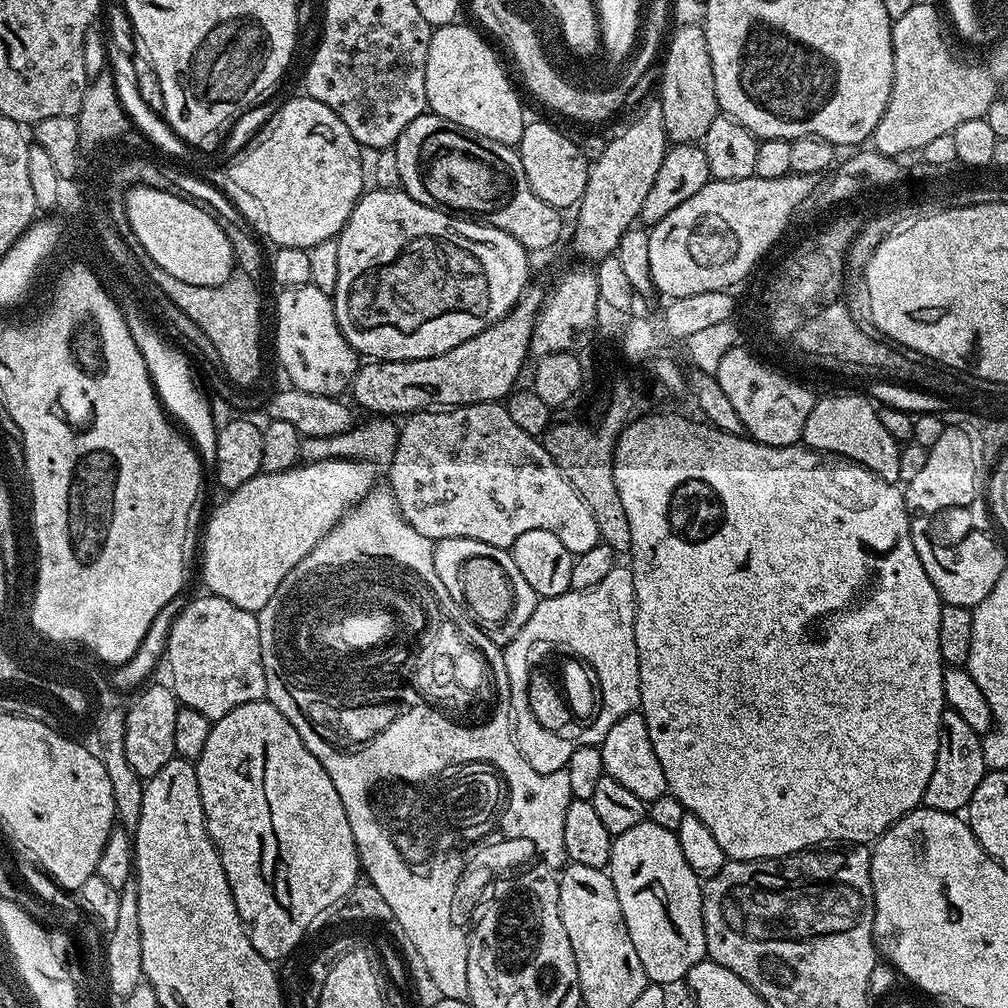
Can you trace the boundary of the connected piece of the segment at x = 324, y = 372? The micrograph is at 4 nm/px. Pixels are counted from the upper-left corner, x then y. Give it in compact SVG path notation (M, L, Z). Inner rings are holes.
M311 283L283 289L279 294L281 296L276 300L276 356L280 359L285 374L292 379L291 387L310 394L343 397L356 377L358 353L350 346L350 342L346 342L338 326L331 295L318 290L318 286Z

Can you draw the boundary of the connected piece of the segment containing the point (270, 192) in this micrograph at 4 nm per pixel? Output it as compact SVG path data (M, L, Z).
M299 94L288 100L264 125L260 133L244 148L244 153L228 168L228 180L244 196L249 196L264 215L264 228L273 245L285 248L313 248L318 242L336 240L346 226L354 206L366 191L364 164L360 161L360 144L346 130L346 122L322 102Z

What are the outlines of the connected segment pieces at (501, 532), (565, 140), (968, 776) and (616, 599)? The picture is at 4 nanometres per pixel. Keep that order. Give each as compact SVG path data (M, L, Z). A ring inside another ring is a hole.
M503 403L461 404L449 407L447 410L421 410L411 413L405 420L408 421L405 424L401 423L398 428L400 437L398 446L394 450L394 458L386 468L388 471L386 484L392 490L392 496L396 500L402 518L407 524L414 526L414 530L418 530L418 534L422 534L422 538L433 542L446 538L474 538L478 542L486 542L486 546L511 549L512 543L521 534L526 534L526 530L550 530L550 534L558 534L558 538L562 538L562 546L566 546L566 550L570 550L573 554L585 552L595 544L601 543L598 523L589 506L579 496L578 490L564 477L562 470L555 464L554 459L550 458L550 454L543 448L541 441L535 436L526 434L526 430L521 430L514 423L514 418L510 418L507 407Z
M536 120L533 124L531 121L525 123L518 151L522 162L522 170L526 170L526 182L530 182L530 190L534 190L534 194L538 194L538 198L542 198L542 202L561 210L567 210L567 208L572 210L579 205L586 190L590 165L586 158L582 156L577 141L573 137L570 138L566 133L559 132L554 125L547 124L544 120Z
M945 707L940 723L938 758L934 762L934 774L930 774L930 786L926 786L923 807L963 813L970 798L974 798L974 790L978 790L978 782L982 782L985 774L984 742L981 733L970 730L970 725L953 708Z
M615 567L615 568L612 568L612 569L611 569L611 570L610 570L610 574L606 574L606 578L602 578L602 582L598 582L598 586L597 586L597 587L596 587L596 588L591 588L591 589L590 589L590 590L586 590L586 591L585 591L585 592L573 592L573 591L571 591L571 590L569 590L569 591L567 591L567 592L563 592L563 593L562 593L562 594L558 594L558 595L557 595L557 596L546 596L546 597L543 597L543 598L540 598L540 599L537 599L537 602L536 602L536 605L535 605L535 606L534 606L534 614L530 614L530 618L529 618L529 620L528 620L528 621L527 621L527 622L526 622L526 626L522 626L522 630L518 630L518 634L517 634L517 635L516 635L516 637L515 637L515 638L514 638L514 639L512 639L512 641L511 641L511 642L509 642L509 644L506 644L506 645L503 645L503 648L502 648L502 651L503 651L503 653L504 653L504 661L505 661L505 662L506 662L506 682L510 682L510 714L511 714L511 715L512 715L512 736L513 736L513 737L514 737L514 739L515 739L515 740L516 740L516 745L517 745L517 746L518 746L518 750L522 750L522 758L526 758L526 762L530 762L530 766L534 766L534 770L538 770L538 774L554 774L554 773L555 773L555 772L557 772L557 771L558 771L558 770L562 770L562 769L563 769L563 768L567 768L567 766L568 766L568 763L569 763L569 762L570 762L570 754L574 754L574 750L575 750L575 749L576 749L576 747L578 747L578 740L579 740L579 743L580 743L580 744L594 744L594 745L597 745L597 746L598 746L598 745L599 745L599 744L600 744L600 743L601 743L601 742L602 742L602 741L604 741L604 739L605 739L605 738L606 738L606 734L610 734L610 729L612 729L612 727L613 727L613 726L614 726L614 722L618 722L618 718L626 718L626 714L630 714L630 713L631 713L631 712L635 712L635 711L637 711L637 709L639 709L639 707L640 707L640 671L639 671L639 670L638 670L638 642L634 642L634 622L635 622L635 621L636 621L636 595L635 595L635 594L634 594L634 578L633 578L633 577L632 577L632 569L631 569L631 568L616 568L616 567ZM536 640L556 640L556 644L568 644L568 648L576 648L576 652L580 652L580 656L588 656L588 660L592 660L592 664L596 664L596 672L600 672L600 680L603 680L603 697L602 697L602 707L603 707L603 711L602 711L602 712L601 712L601 713L598 713L598 715L597 715L597 716L593 716L593 717L591 717L591 719L589 719L589 720L588 720L588 721L587 721L587 723L585 723L585 724L588 724L588 725L586 725L586 726L585 726L585 728L584 728L584 729L582 729L582 730L581 730L581 732L580 732L580 738L578 738L578 740L575 740L575 738L574 738L574 737L572 737L572 736L568 736L568 735L569 735L569 734L561 734L561 733L560 733L560 732L555 732L555 731L554 731L554 730L550 730L550 729L547 729L547 728L546 728L546 726L542 726L542 724L541 724L541 722L537 722L537 721L536 721L536 720L532 720L532 712L528 712L528 700L524 700L524 680L528 680L528 644L536 644Z

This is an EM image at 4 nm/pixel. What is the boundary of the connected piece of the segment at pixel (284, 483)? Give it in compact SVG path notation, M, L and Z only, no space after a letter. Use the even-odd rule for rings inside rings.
M333 458L314 460L303 466L280 473L261 471L250 482L231 489L213 510L204 528L204 553L200 556L200 572L211 595L226 598L226 602L234 602L234 606L247 612L260 612L274 598L274 590L278 590L282 578L291 576L302 558L317 548L322 537L378 484L377 469L367 461Z

